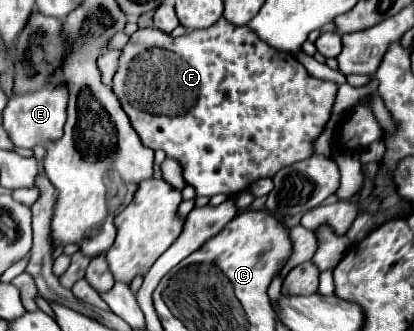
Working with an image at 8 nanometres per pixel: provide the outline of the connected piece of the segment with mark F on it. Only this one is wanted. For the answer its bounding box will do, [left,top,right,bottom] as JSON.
[111,17,337,197]

